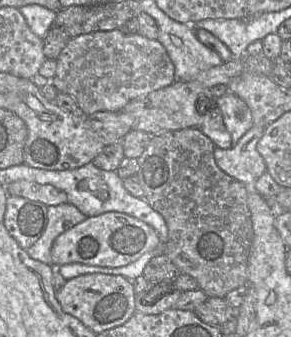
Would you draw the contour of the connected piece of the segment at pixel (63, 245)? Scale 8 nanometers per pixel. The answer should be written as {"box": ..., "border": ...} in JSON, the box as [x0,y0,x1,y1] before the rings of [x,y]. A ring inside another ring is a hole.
{"box":[52,212,161,268],"border":[[[106,212],[87,217],[83,222],[59,235],[52,246],[52,265],[60,267],[71,263],[81,263],[117,268],[126,266],[159,247],[161,247],[159,235],[147,223],[121,212]]]}

